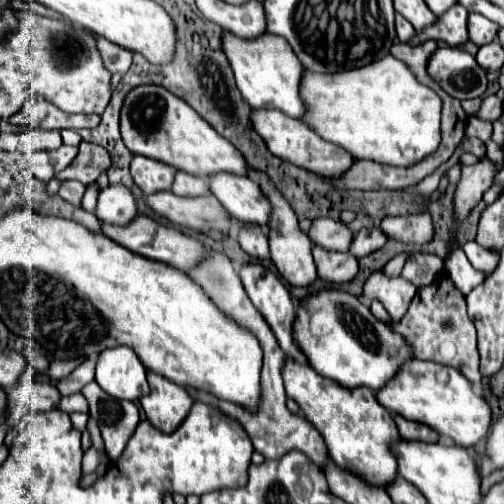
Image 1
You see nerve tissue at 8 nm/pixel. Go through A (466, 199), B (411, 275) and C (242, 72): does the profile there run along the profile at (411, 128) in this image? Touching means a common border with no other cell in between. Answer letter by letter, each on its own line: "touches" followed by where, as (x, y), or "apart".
A: apart
B: apart
C: touches (302, 96)

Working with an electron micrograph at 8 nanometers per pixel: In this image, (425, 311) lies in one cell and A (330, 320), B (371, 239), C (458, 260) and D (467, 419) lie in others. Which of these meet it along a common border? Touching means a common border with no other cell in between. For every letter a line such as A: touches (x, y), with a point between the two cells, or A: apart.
A: touches (404, 338)
B: apart
C: touches (454, 285)
D: touches (448, 365)

